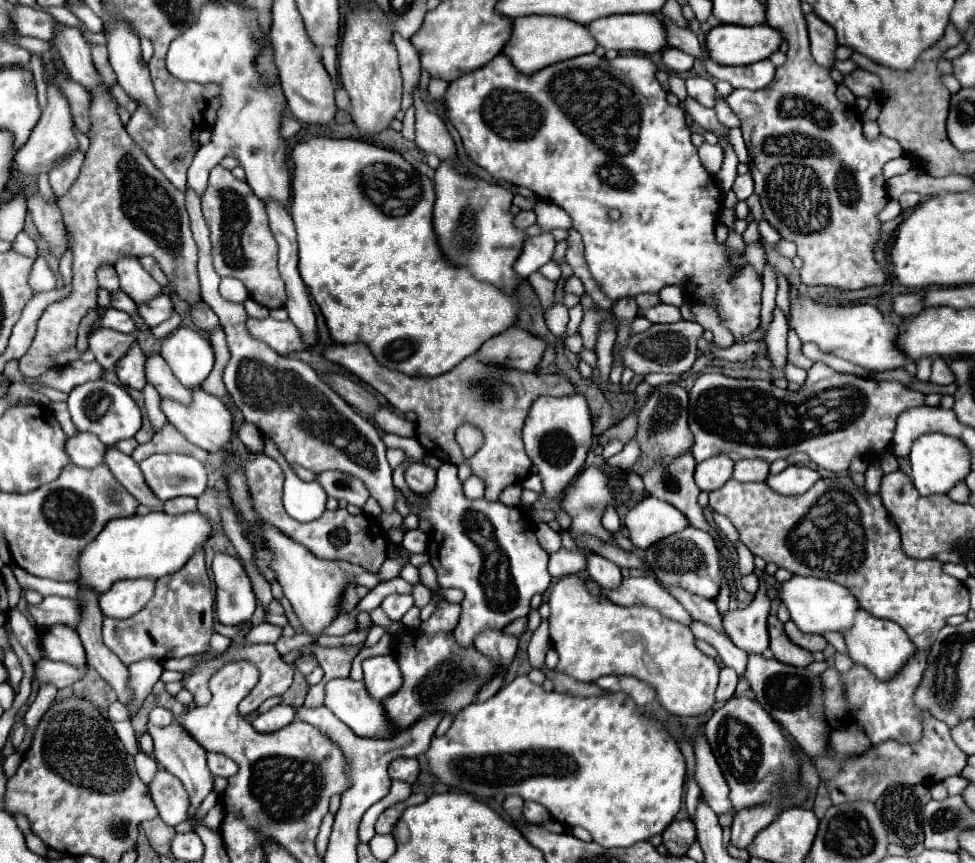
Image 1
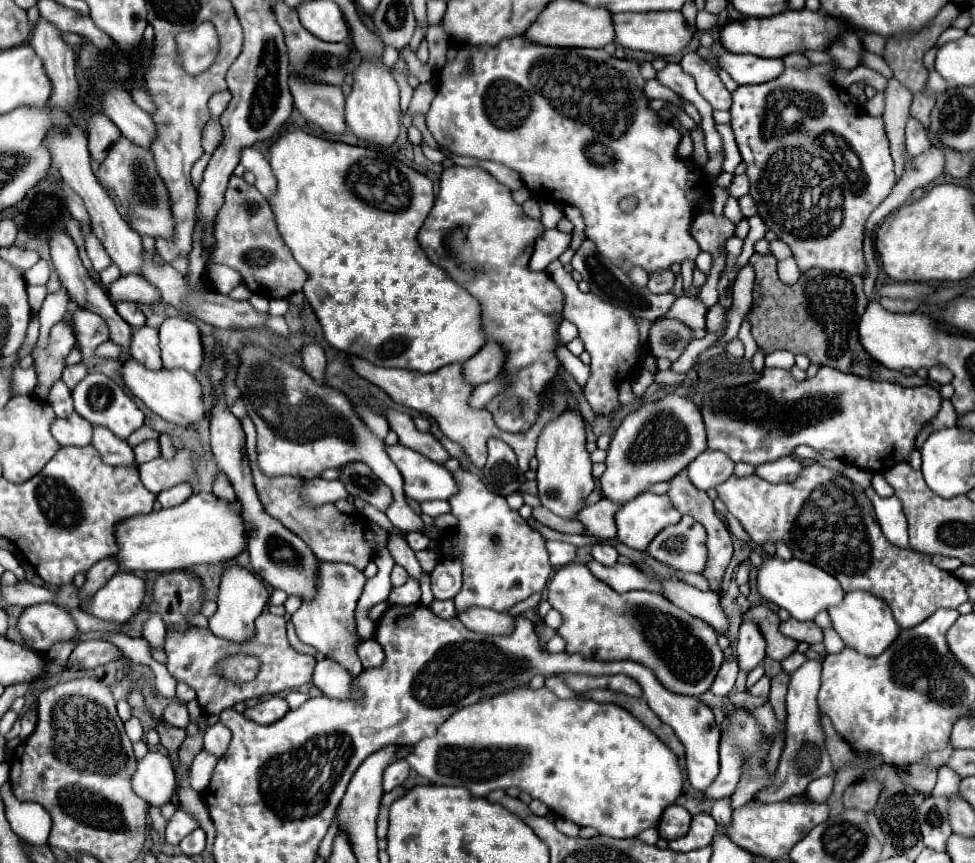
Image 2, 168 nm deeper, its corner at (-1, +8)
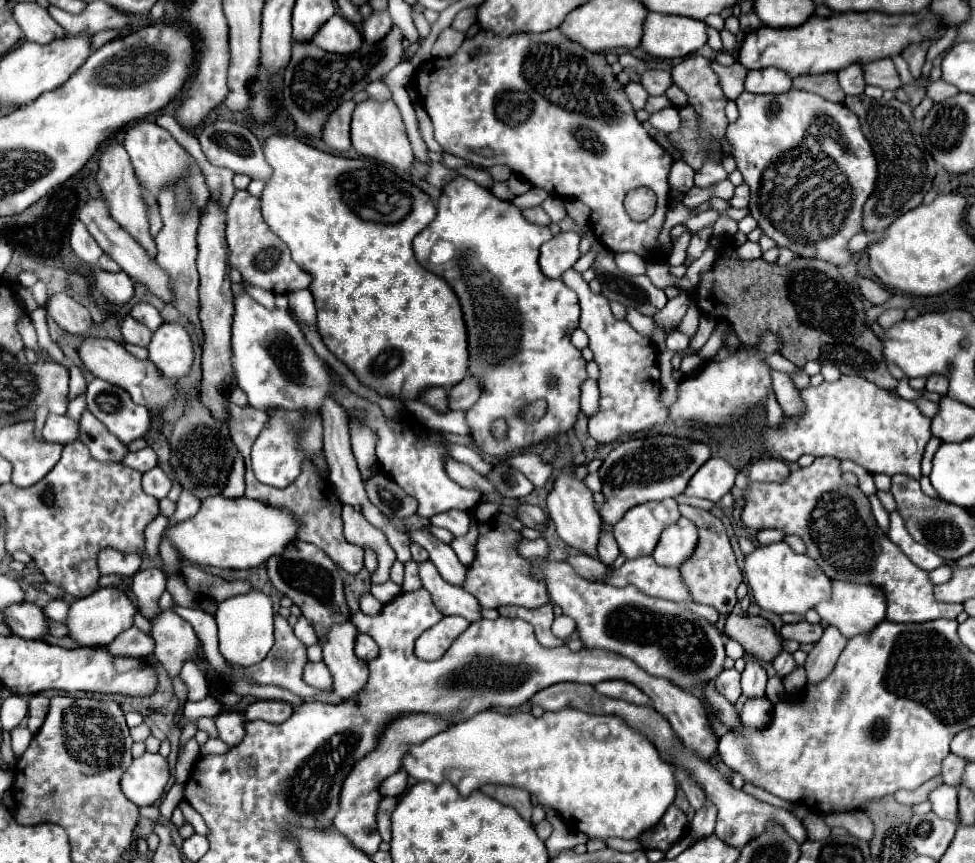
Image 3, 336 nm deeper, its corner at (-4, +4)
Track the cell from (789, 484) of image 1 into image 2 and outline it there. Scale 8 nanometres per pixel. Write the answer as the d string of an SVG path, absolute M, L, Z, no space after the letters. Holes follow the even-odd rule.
M780 457L778 461L758 465L756 473L768 483L790 483L800 475L802 469L804 469L804 463L798 461L796 457Z

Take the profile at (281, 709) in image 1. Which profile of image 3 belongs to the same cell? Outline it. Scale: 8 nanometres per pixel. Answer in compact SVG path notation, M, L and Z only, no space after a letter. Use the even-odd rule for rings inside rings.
M255 701L243 711L247 721L267 721L267 723L283 723L293 715L293 707L285 701Z

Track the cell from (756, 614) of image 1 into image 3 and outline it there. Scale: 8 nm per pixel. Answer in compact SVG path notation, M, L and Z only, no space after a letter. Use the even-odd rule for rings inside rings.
M747 657L747 665L745 665L745 671L741 675L743 695L747 699L763 699L765 697L765 685L767 685L765 669L759 663L755 663L755 659Z

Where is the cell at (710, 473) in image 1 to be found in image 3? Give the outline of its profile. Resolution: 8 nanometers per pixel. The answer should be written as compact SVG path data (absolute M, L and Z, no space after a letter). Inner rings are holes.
M711 457L691 477L691 481L683 493L689 497L701 497L701 499L709 499L713 503L719 503L719 499L733 489L735 477L737 477L735 467L731 467L721 457Z

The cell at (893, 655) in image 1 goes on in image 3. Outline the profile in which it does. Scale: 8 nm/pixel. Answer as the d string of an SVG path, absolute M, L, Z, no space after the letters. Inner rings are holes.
M833 579L831 589L833 589L831 597L827 601L817 603L815 611L821 615L823 621L827 621L829 625L835 625L847 639L851 639L851 637L855 637L859 633L871 631L871 627L875 627L879 621L885 619L887 601L885 601L885 595L883 595L883 591L879 587Z

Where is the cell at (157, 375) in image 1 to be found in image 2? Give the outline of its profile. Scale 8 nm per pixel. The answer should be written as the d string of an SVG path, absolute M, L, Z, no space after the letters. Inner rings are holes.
M146 325L140 327L140 329L134 329L130 353L144 367L148 367L152 371L160 371L162 369L160 347L158 347L158 331L156 329L146 327Z

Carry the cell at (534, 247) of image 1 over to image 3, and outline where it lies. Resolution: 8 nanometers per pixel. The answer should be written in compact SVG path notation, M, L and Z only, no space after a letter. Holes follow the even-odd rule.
M573 231L559 233L541 247L539 265L549 279L559 279L567 269L577 263L577 259L581 257L579 239L581 237Z

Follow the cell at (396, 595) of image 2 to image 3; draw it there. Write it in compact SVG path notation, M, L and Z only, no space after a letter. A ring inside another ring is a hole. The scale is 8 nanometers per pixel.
M407 561L407 563L405 563L405 581L403 581L403 591L409 593L409 591L417 591L417 589L421 589L419 575L417 575L417 563L415 563L415 561Z

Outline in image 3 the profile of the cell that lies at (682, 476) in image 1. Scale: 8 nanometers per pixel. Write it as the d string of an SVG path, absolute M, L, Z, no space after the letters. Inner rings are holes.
M679 505L679 511L683 517L691 519L699 531L699 541L697 541L695 551L679 567L683 583L687 585L691 599L701 605L711 605L719 613L731 613L735 607L735 591L737 591L739 583L743 581L743 575L735 563L735 555L733 555L729 537L725 533L725 525L705 509L697 509L691 505Z

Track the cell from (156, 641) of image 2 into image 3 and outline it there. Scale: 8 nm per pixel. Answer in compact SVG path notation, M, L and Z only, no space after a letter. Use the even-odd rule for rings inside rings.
M143 569L133 577L133 593L137 595L141 613L147 619L153 619L159 613L157 599L165 591L165 583L167 577L159 569Z

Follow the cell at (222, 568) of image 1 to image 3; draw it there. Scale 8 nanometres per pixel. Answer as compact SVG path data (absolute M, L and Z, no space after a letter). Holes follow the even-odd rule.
M251 591L245 595L225 599L223 603L219 603L215 619L219 627L219 651L227 659L227 663L239 667L251 667L263 661L269 649L275 645L271 599L261 591Z

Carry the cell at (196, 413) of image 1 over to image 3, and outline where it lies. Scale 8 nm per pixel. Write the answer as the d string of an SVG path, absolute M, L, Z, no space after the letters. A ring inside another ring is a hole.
M85 337L83 343L77 347L77 353L85 365L85 369L103 381L109 381L117 387L123 387L131 399L139 405L145 405L149 409L165 409L169 401L173 401L173 395L177 393L177 381L165 377L151 361L141 361L133 357L121 343L115 343L111 339L101 337Z

